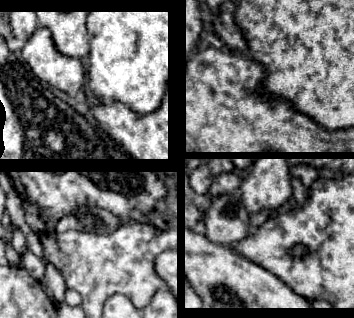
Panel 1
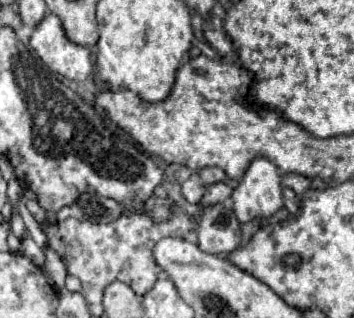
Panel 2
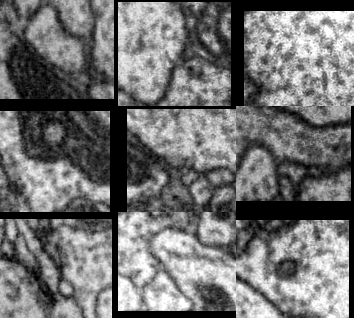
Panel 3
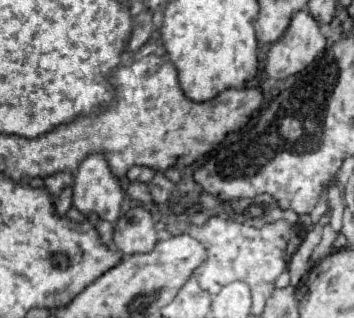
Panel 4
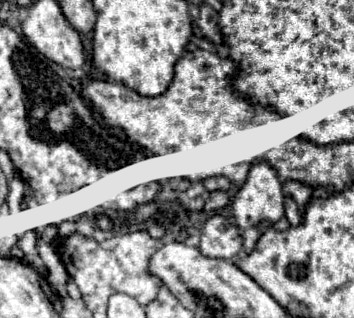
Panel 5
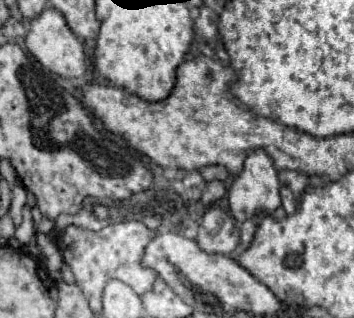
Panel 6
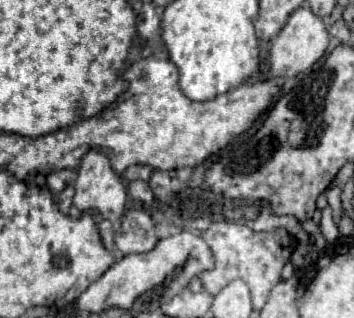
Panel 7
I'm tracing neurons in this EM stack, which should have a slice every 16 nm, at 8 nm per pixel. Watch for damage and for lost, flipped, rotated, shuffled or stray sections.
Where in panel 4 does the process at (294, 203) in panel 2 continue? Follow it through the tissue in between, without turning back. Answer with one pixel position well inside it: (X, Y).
(63, 201)

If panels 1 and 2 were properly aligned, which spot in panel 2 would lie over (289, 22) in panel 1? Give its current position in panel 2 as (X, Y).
(280, 30)

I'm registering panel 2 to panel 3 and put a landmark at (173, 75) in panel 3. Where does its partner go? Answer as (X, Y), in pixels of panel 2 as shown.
(178, 73)

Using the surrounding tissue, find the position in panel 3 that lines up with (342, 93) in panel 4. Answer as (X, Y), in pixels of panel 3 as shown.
(6, 85)

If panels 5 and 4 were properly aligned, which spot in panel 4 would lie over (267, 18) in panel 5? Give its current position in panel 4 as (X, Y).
(83, 26)

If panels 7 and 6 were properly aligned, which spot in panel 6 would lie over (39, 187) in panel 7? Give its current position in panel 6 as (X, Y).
(314, 187)

